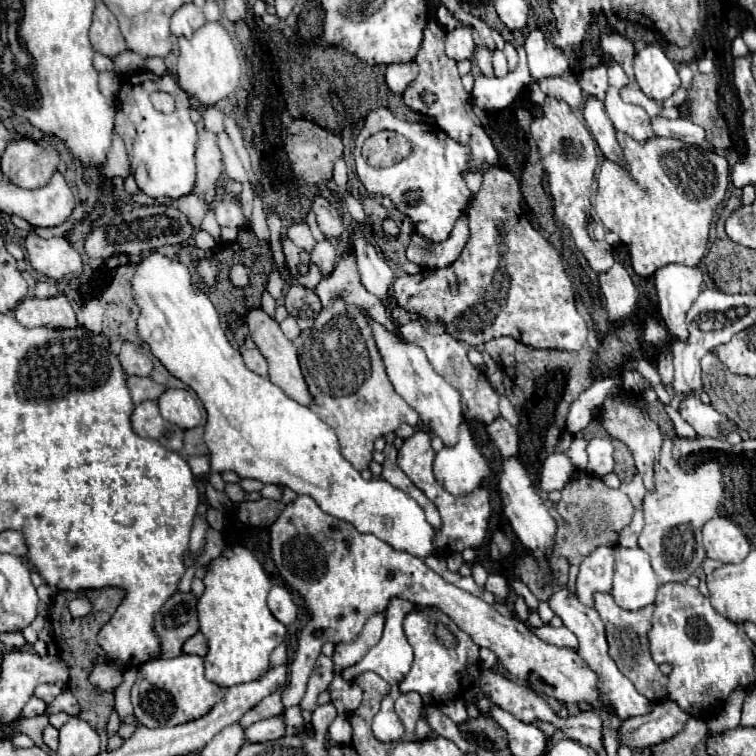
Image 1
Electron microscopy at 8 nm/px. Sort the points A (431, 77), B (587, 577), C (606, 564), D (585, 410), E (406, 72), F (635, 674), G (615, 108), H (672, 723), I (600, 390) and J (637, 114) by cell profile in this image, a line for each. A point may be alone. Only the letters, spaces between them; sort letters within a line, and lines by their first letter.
A
B C
D I
E
F
G J
H

